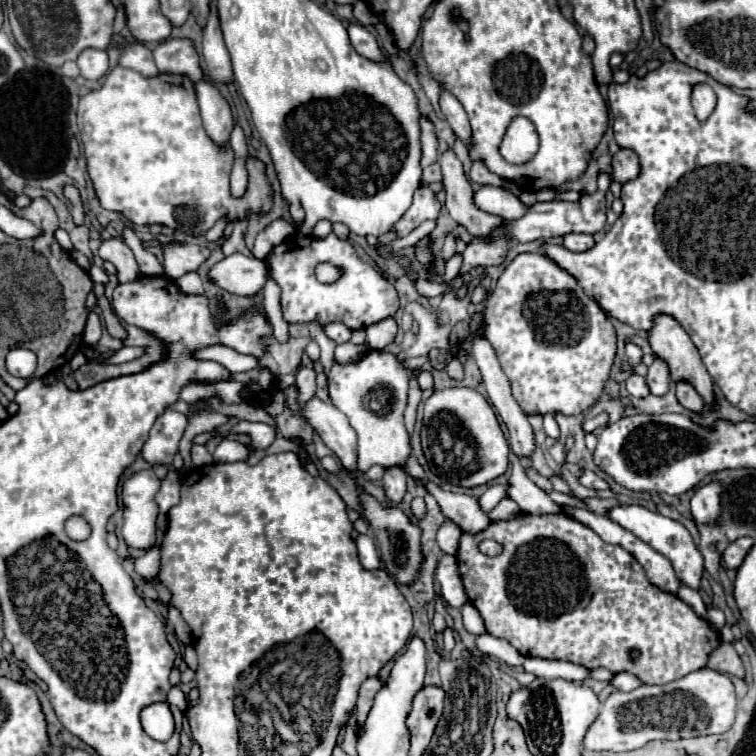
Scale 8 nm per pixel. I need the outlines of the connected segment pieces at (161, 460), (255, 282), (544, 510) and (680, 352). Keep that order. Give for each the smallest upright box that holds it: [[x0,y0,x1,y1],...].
[[141,408,187,466],[207,254,267,296],[507,454,565,514],[649,316,717,408]]

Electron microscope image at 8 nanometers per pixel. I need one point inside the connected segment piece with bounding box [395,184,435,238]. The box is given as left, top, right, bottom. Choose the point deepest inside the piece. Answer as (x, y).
(423, 208)

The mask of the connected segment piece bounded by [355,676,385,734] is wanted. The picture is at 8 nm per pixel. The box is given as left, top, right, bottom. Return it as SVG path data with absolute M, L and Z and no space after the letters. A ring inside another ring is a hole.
M379 676L367 678L359 690L359 700L355 706L355 716L357 716L357 734L361 734L361 726L365 724L365 718L373 706L373 698L377 694L377 690L381 690L381 686L385 686L385 680Z

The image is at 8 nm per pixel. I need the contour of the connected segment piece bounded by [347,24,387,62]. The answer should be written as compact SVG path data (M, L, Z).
M349 24L347 32L349 32L349 38L351 38L353 48L355 48L361 56L369 58L371 62L387 62L387 56L385 56L383 50L379 48L377 38L375 38L365 26L361 26L361 24Z

